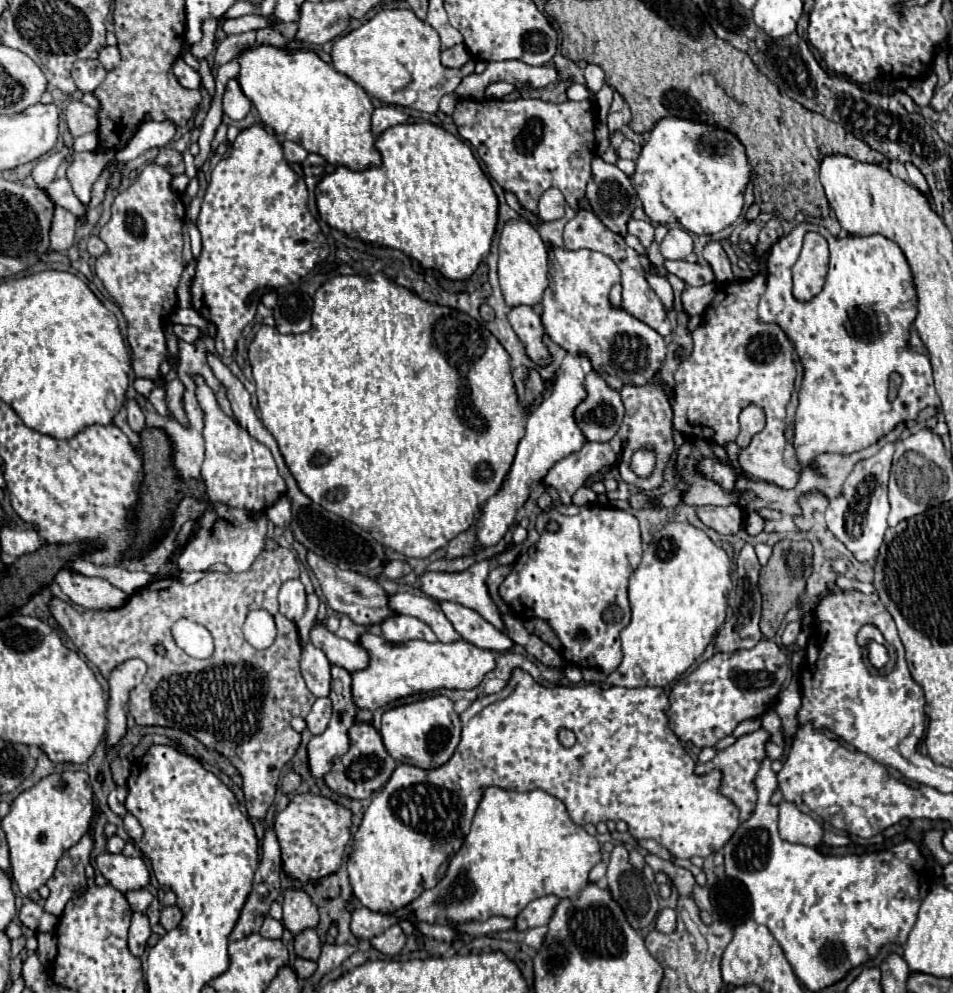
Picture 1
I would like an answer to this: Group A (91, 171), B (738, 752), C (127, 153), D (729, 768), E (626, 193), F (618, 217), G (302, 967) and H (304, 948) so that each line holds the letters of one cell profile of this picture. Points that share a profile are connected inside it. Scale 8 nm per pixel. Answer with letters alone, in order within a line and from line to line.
A
B D
C
E F
G
H

